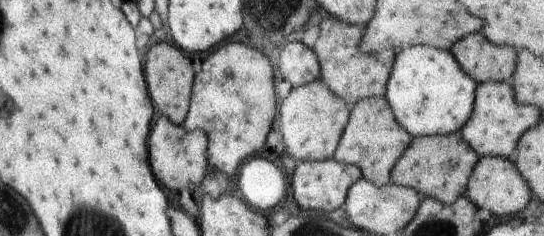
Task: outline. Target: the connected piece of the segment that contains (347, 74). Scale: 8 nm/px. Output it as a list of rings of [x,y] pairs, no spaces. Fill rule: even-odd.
[[[333,16],[324,19],[320,25],[320,35],[314,43],[313,50],[320,64],[320,78],[324,85],[337,95],[351,108],[356,102],[369,97],[382,97],[386,95],[388,78],[392,71],[397,50],[389,47],[384,51],[375,53],[364,53],[358,49],[362,37],[364,37],[365,26],[352,29],[356,35],[348,35],[348,24]],[[356,37],[356,39],[354,39]]]

